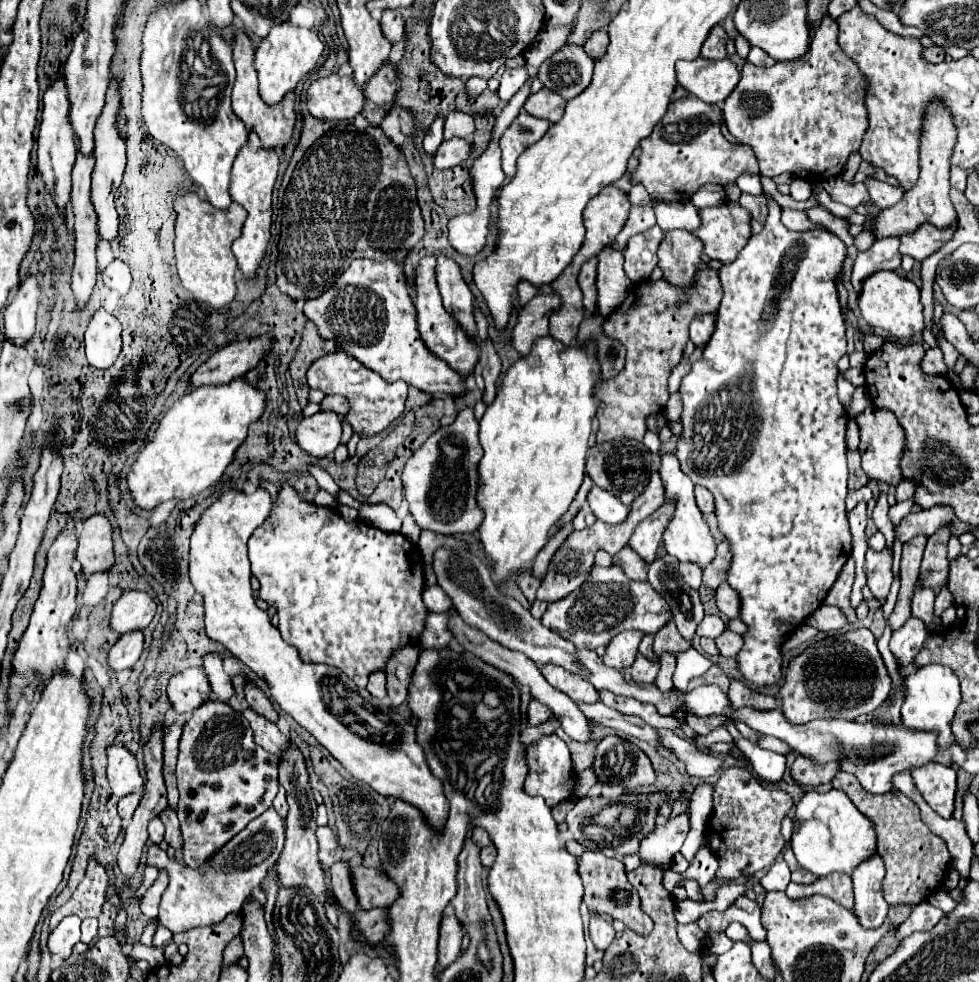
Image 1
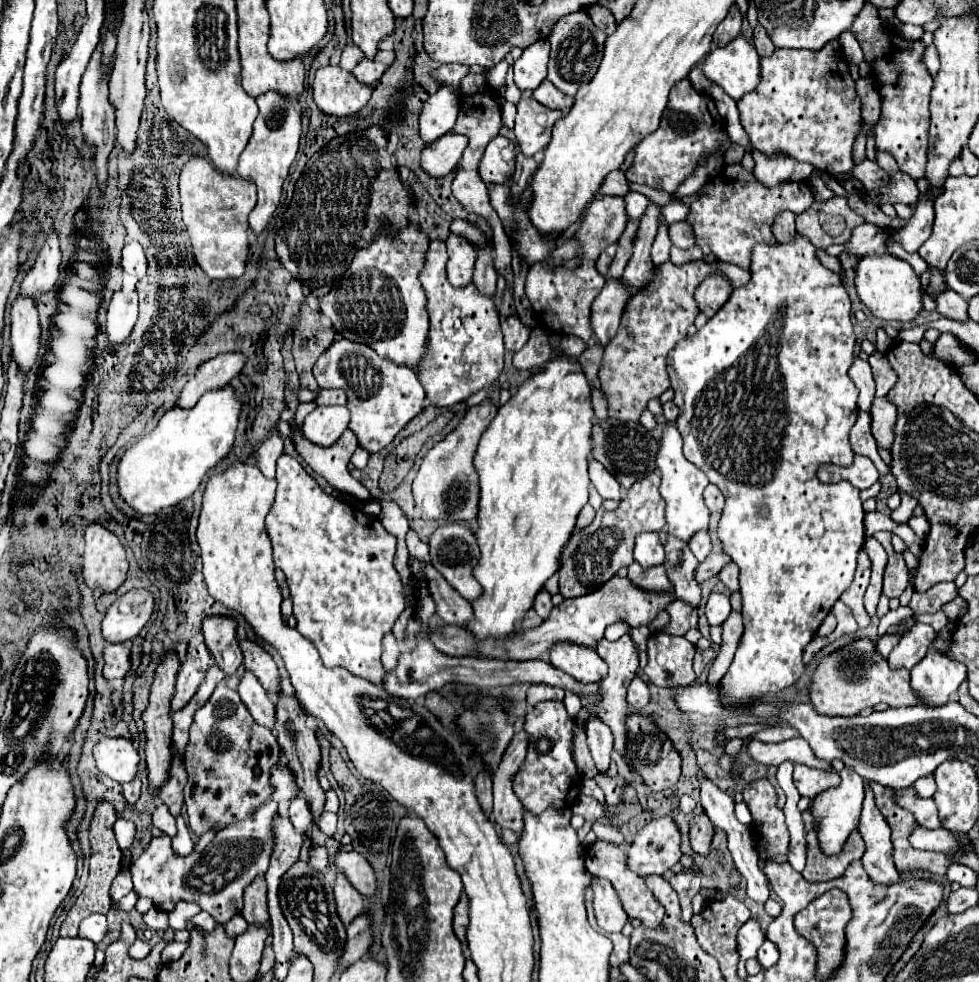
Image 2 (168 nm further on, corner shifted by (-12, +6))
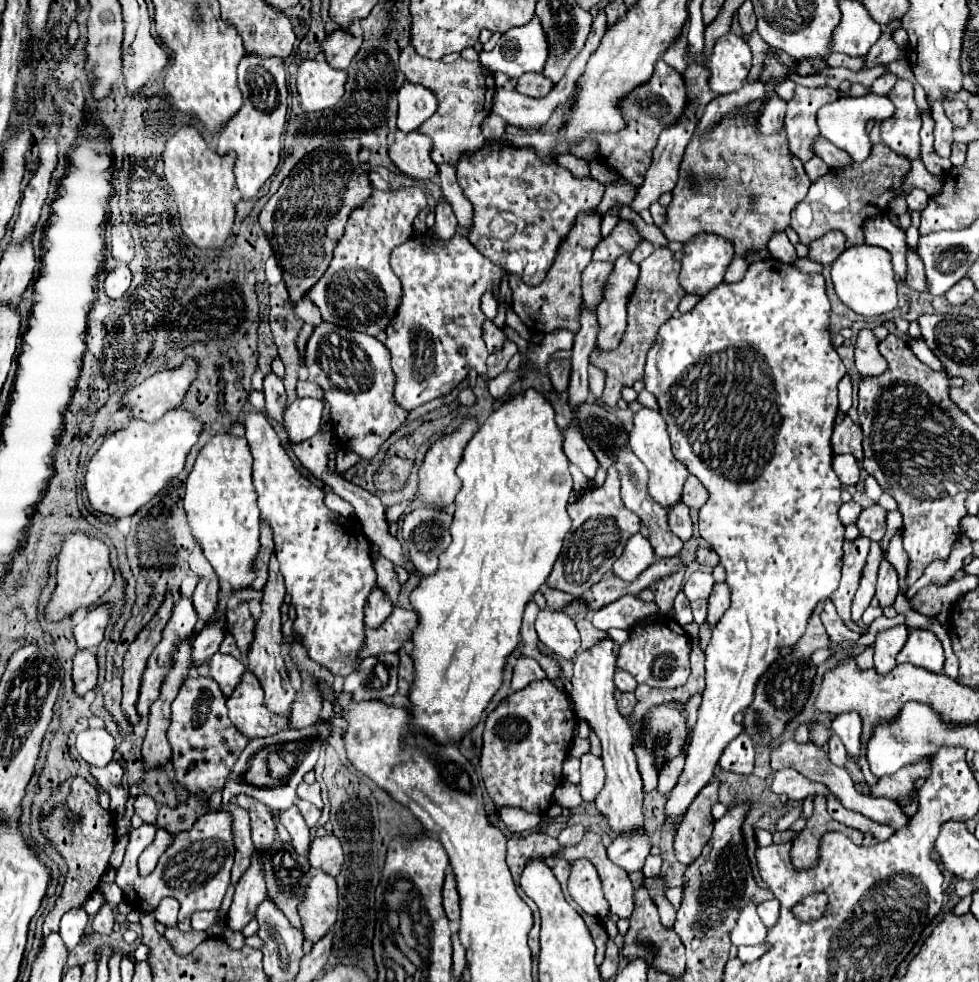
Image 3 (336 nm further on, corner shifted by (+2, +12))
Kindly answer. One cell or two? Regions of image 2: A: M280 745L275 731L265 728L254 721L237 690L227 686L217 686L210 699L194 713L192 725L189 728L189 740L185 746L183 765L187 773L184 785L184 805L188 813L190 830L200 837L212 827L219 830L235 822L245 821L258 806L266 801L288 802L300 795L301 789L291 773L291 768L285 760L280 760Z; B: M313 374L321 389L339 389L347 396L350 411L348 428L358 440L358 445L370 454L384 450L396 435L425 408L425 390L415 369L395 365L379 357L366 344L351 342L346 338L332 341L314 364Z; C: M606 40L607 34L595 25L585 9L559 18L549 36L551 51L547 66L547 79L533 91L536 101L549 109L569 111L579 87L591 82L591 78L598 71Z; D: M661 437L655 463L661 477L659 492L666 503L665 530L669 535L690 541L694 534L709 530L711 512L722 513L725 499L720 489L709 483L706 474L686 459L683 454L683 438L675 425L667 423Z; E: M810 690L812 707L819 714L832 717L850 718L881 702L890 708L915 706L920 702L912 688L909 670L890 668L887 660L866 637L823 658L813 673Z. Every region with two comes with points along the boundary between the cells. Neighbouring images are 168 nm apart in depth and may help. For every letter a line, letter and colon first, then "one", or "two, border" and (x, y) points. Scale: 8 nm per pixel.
A: two, border (279, 758), (270, 769), (269, 784), (272, 787), (271, 798)
B: one
C: two, border (547, 79), (561, 91), (573, 97)
D: two, border (709, 483), (703, 489), (702, 497), (705, 505), (711, 511)
E: one

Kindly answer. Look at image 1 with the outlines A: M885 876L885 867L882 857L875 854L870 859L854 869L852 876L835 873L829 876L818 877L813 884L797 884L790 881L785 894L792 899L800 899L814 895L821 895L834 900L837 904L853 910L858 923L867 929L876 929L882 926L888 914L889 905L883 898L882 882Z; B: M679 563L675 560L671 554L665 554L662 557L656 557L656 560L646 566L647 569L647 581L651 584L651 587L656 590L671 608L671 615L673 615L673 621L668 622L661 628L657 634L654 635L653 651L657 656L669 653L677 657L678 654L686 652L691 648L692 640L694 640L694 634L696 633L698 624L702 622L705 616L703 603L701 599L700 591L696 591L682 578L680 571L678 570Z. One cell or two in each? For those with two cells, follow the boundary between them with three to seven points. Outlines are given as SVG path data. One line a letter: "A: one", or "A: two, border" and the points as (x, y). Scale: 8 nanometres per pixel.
A: two, border (851, 877), (852, 893), (853, 909)
B: two, border (673, 620), (677, 631), (690, 645)

